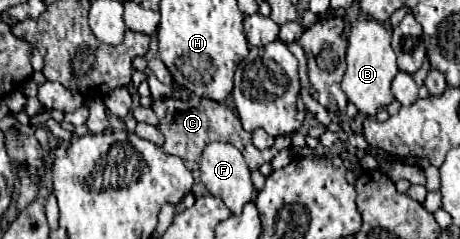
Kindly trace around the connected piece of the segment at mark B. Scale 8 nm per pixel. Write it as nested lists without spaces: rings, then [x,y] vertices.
[[[357,20],[351,26],[349,48],[347,48],[347,72],[343,78],[343,92],[349,102],[355,104],[359,114],[375,116],[379,108],[385,108],[393,102],[391,82],[399,72],[395,62],[395,52],[391,48],[391,32],[377,20]]]

